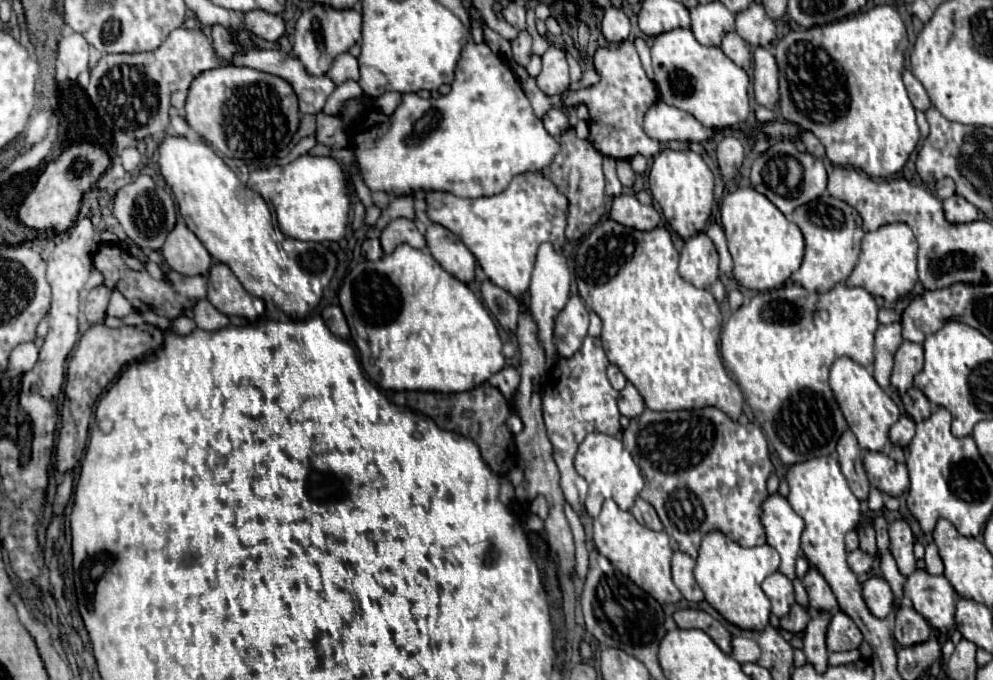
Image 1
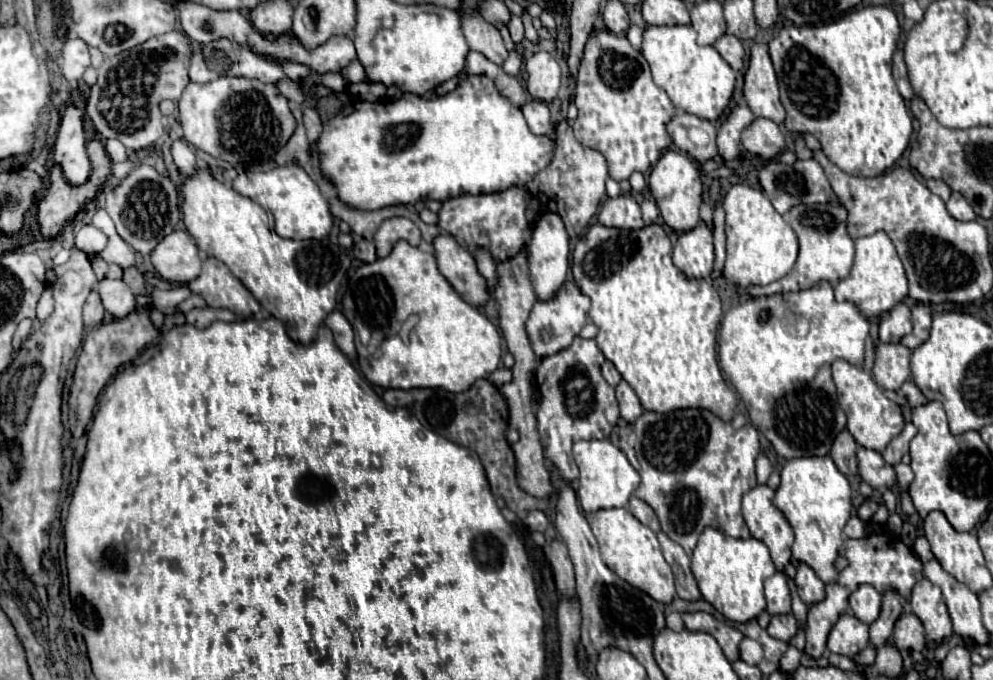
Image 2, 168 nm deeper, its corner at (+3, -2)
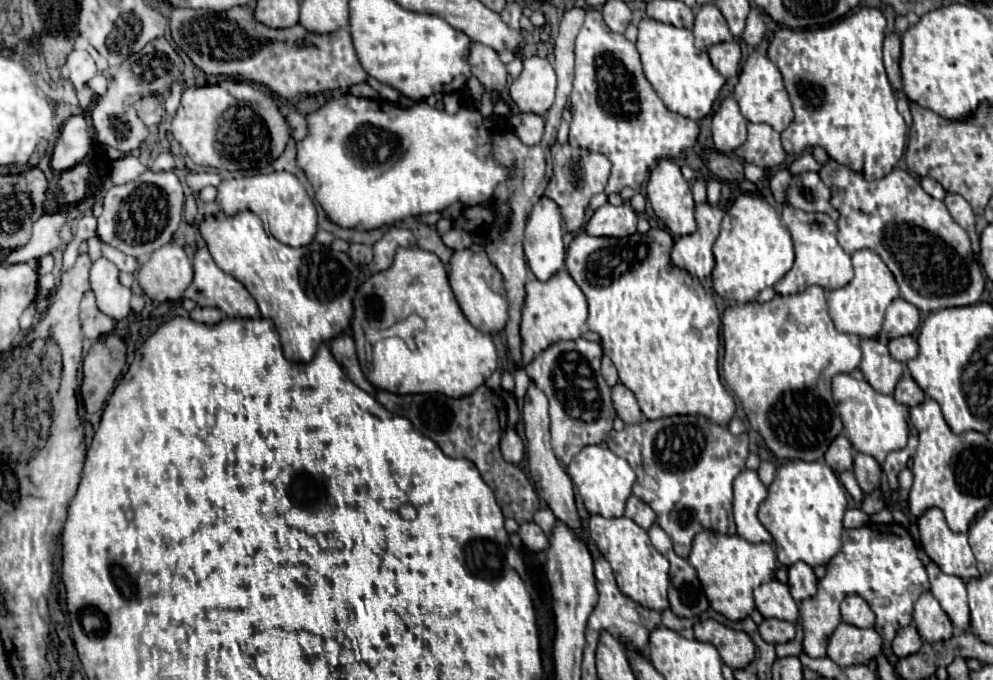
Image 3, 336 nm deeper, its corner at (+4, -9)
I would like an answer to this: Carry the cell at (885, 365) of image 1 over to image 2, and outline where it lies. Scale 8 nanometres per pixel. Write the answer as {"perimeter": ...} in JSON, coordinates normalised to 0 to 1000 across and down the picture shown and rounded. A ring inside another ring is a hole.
{"perimeter":[[[904,446],[892,469],[886,475],[886,504],[904,504],[908,493],[914,493],[918,487],[918,472],[916,472],[916,451],[910,446]]]}

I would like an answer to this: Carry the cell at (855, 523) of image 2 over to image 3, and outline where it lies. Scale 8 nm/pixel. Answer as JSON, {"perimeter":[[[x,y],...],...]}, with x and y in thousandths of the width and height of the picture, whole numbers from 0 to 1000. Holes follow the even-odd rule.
{"perimeter":[[[855,747],[849,759],[849,774],[851,776],[865,776],[875,768],[875,759],[867,747]]]}

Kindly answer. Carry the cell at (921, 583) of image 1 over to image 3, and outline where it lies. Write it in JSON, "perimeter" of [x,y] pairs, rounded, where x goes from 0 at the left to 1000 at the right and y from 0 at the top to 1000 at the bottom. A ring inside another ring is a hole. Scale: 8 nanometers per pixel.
{"perimeter":[[[938,871],[927,874],[927,879],[921,885],[919,912],[927,941],[932,944],[948,944],[960,935],[960,918]]]}

